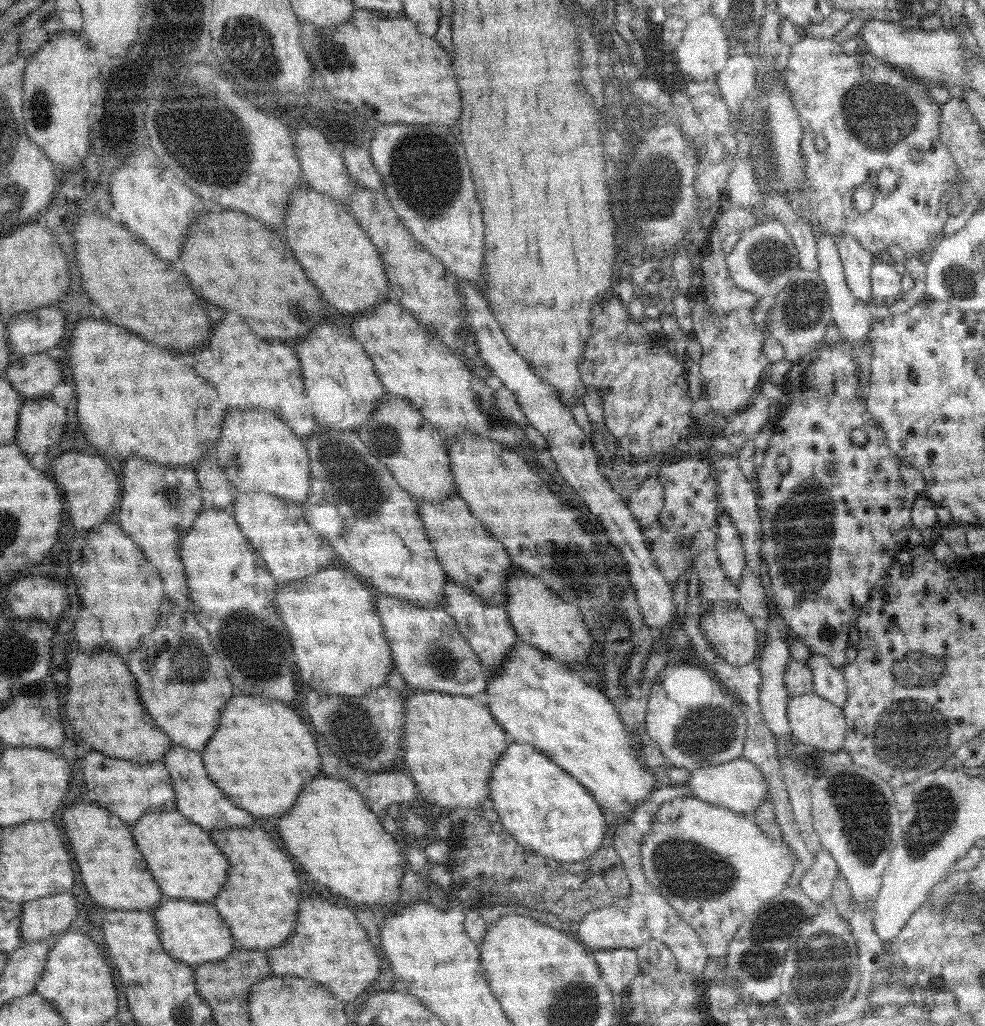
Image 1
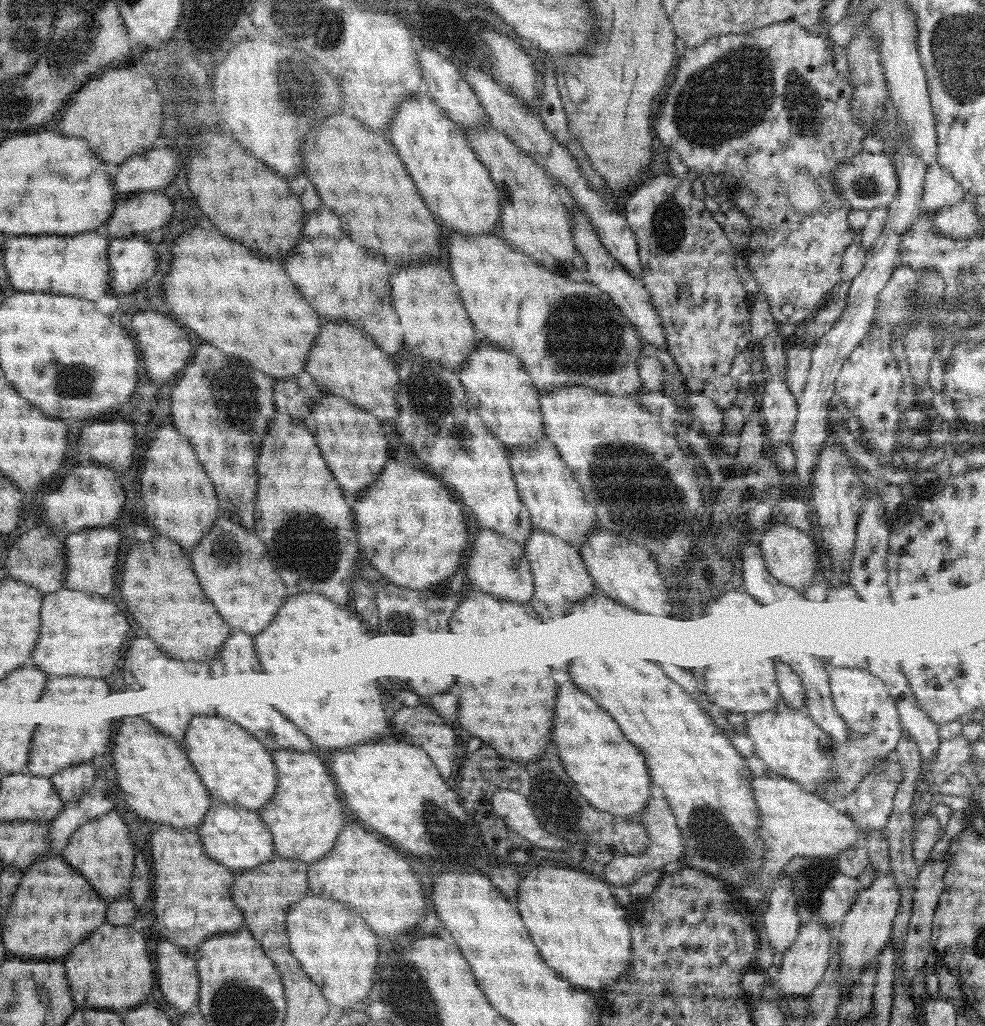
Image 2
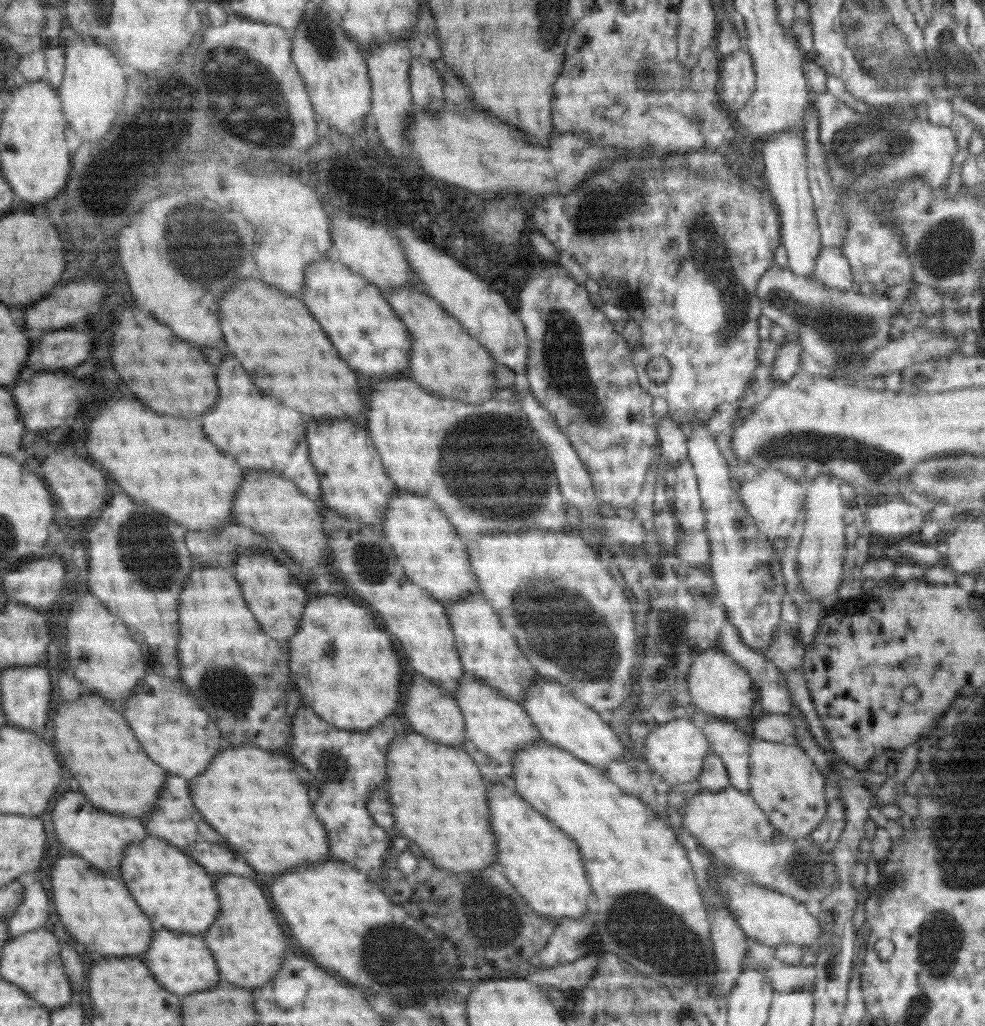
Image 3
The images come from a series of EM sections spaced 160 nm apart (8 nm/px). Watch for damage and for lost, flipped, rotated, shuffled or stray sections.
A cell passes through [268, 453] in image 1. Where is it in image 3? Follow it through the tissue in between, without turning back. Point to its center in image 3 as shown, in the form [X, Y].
[267, 503]

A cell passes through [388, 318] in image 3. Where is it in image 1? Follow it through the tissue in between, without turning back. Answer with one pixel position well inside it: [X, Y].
[337, 255]

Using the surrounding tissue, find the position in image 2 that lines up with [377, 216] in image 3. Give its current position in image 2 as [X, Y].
[488, 77]

